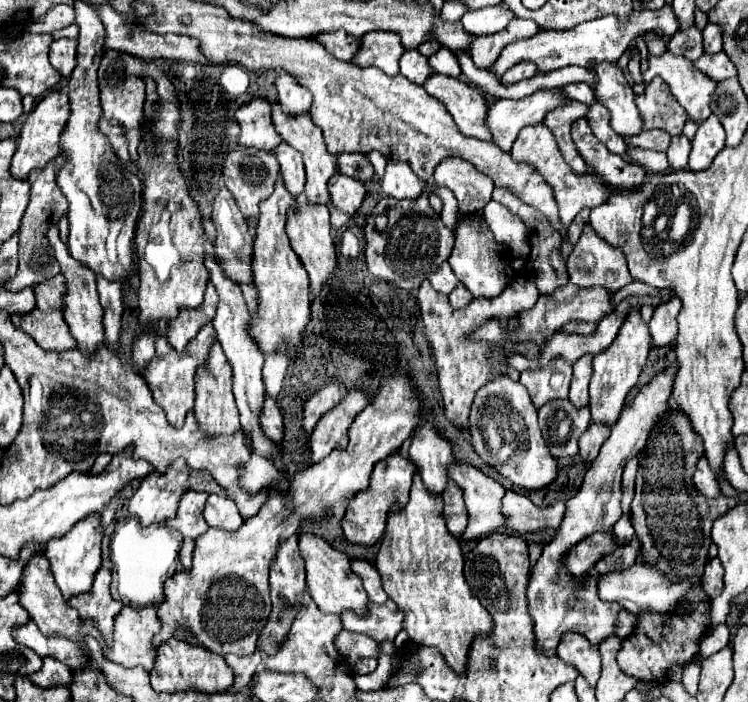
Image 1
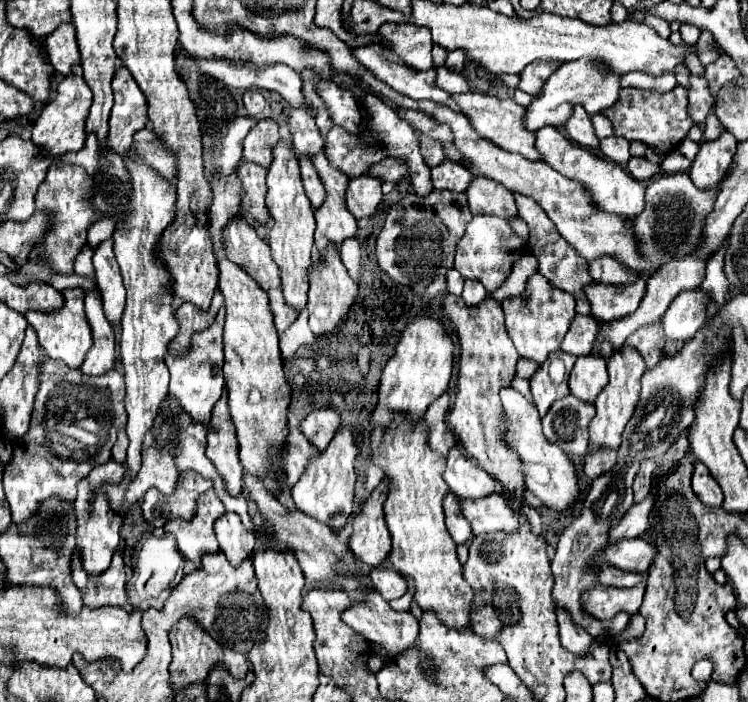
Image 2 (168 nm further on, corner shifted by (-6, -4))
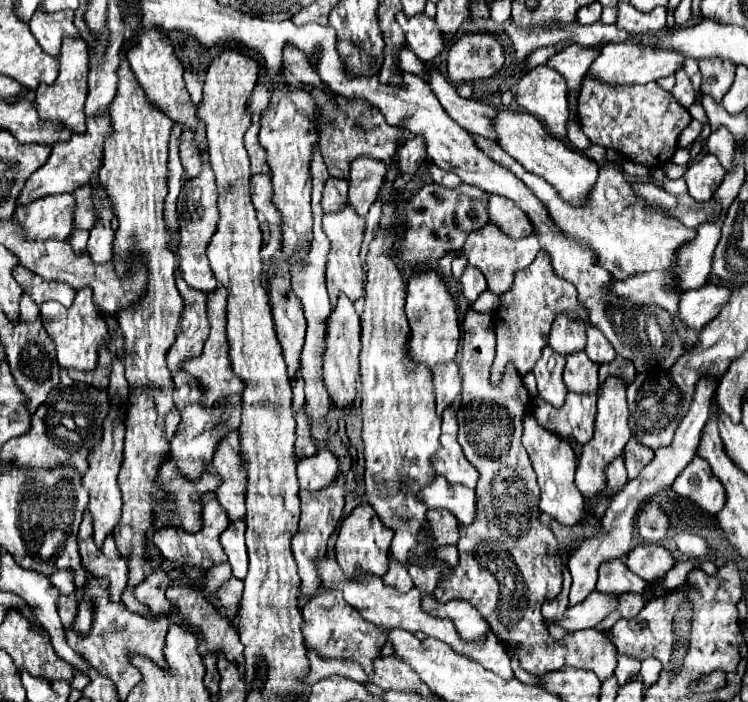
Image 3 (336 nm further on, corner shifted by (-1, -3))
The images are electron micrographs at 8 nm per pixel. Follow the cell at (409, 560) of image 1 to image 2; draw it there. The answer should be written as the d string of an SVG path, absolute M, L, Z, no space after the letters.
M396 418L386 430L372 430L372 462L382 466L390 478L390 492L384 502L386 524L392 536L392 550L388 560L394 570L408 582L414 582L414 602L426 612L432 610L442 618L444 626L466 630L470 624L474 592L462 576L462 564L456 558L456 542L450 538L444 524L442 500L448 486L442 478L446 458L440 458L426 446L426 426L410 426Z

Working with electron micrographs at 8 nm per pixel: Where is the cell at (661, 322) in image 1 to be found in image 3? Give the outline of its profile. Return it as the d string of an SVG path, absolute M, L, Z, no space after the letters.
M707 283L701 289L685 291L681 293L679 303L679 317L685 321L689 329L701 331L717 313L723 309L723 305L729 301L729 287Z

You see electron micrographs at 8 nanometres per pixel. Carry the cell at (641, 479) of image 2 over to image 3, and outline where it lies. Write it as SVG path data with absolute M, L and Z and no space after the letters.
M631 437L631 441L625 445L625 453L623 453L623 459L625 459L625 467L629 471L629 479L637 477L641 473L641 469L653 459L653 449L641 445L637 441L637 437Z

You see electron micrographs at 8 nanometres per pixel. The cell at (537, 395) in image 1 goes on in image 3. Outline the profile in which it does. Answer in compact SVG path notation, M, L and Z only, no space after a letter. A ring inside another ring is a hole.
M544 347L533 369L533 375L537 379L539 397L543 397L555 407L561 407L569 393L567 385L563 383L563 367L565 367L565 357L561 359L561 355L557 355L551 347ZM549 359L555 359L553 367L549 367Z

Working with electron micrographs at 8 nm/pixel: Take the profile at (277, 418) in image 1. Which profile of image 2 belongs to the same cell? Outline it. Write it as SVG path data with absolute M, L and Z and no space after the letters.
M288 424L288 438L286 438L286 446L282 448L282 466L286 470L286 484L290 488L300 480L308 458L314 454L318 452L314 450L314 446L310 446L304 434L300 434L298 428Z

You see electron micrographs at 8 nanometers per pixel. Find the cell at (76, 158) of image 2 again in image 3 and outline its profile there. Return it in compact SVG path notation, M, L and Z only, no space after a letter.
M105 111L105 115L101 115L97 119L86 120L87 131L84 134L73 134L69 141L55 143L47 163L41 169L37 169L37 173L33 173L33 177L29 177L25 189L17 197L17 205L29 205L31 201L41 199L45 195L69 193L69 191L75 191L81 185L89 185L91 177L97 175L97 171L101 167L103 143L109 137L109 131L111 131L111 123L109 121L111 121L109 119L109 111Z

